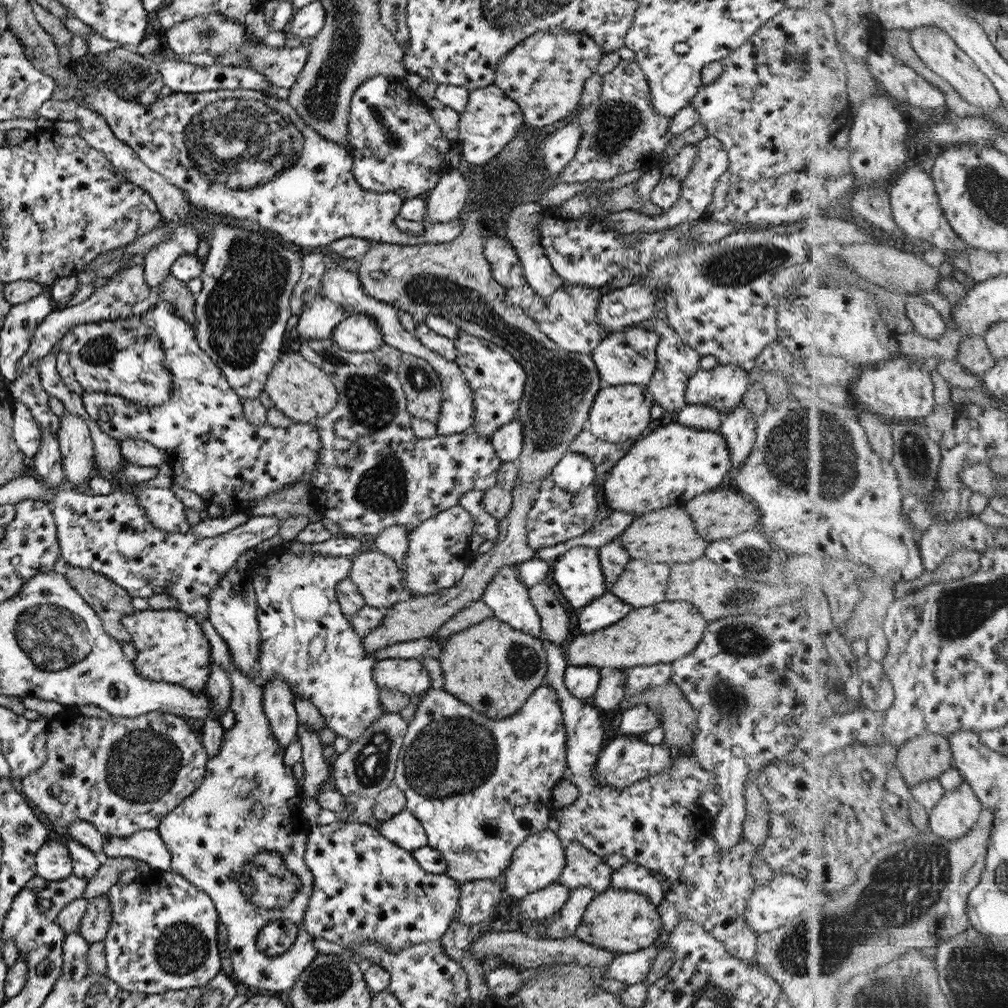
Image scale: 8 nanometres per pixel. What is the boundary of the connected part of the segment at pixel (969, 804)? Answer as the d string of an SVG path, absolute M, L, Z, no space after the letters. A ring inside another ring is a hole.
M965 781L959 788L946 791L930 811L930 830L947 840L963 838L975 826L983 809L974 788Z

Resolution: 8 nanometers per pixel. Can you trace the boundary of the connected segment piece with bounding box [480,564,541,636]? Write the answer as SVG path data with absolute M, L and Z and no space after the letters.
M516 564L502 566L488 582L480 598L492 611L493 617L511 628L541 635L540 620L528 597L528 589L518 578Z

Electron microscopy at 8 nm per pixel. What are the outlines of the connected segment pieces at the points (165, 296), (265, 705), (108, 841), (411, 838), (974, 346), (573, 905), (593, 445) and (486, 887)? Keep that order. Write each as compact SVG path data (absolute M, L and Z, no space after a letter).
M170 271L160 284L160 300L164 300L174 308L174 313L183 320L186 320L191 328L197 326L197 319L194 315L194 299L185 287L186 282L177 280L171 276Z
M283 677L273 680L262 688L262 711L266 716L273 738L281 748L296 740L296 710L294 698Z
M155 829L137 831L127 838L103 834L102 850L103 857L129 857L160 871L170 868L169 851Z
M406 808L389 820L379 823L377 832L407 852L427 844L421 823Z
M973 335L963 338L957 361L971 373L981 377L996 365L997 358L992 355L983 336Z
M578 886L569 892L569 899L563 907L551 915L539 921L526 923L523 929L533 931L539 938L566 939L573 937L577 924L581 922L587 903L594 898L593 890L587 886Z
M584 427L569 444L568 452L584 454L590 460L595 471L595 488L599 492L605 474L631 449L633 443L635 443L635 438L621 444L603 442L603 440L597 440L591 432L588 432L587 427Z
M475 880L460 884L457 913L454 916L465 926L477 928L488 922L495 914L501 900L501 886L498 880Z

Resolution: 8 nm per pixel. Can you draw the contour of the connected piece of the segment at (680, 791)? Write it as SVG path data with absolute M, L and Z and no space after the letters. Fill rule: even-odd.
M542 638L542 645L547 665L542 685L551 688L557 695L566 732L566 767L562 780L575 784L578 790L577 798L569 806L553 809L555 819L559 823L556 835L564 843L577 841L583 848L597 856L607 858L609 854L619 854L625 860L645 867L650 872L658 872L667 883L663 900L656 908L662 929L669 932L679 921L697 923L703 931L723 944L729 956L743 960L745 964L751 964L751 966L763 967L756 959L757 934L745 924L745 916L743 916L745 901L749 899L749 894L754 888L752 877L749 875L749 863L752 857L759 854L758 847L754 847L742 836L732 847L722 851L716 849L713 834L714 817L703 808L699 800L699 795L704 790L715 792L714 776L701 768L691 752L679 751L678 755L672 757L670 768L664 768L658 774L623 788L613 788L609 785L600 787L592 775L594 772L592 768L596 765L604 736L601 715L590 701L585 702L575 698L565 689L562 676L568 664L557 643L551 643Z

